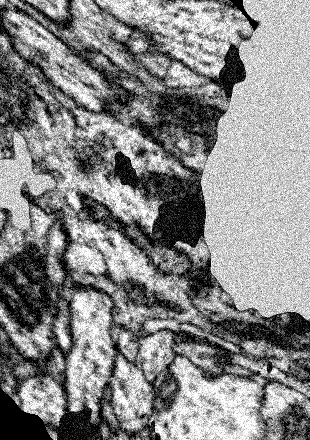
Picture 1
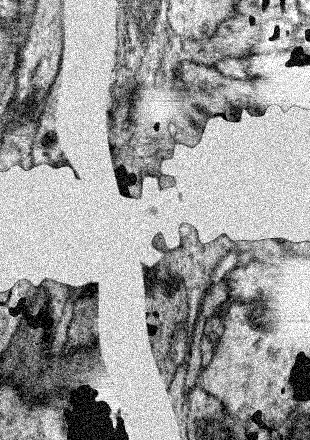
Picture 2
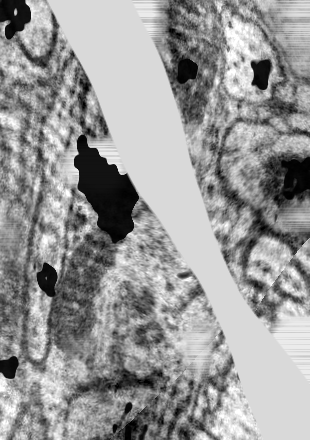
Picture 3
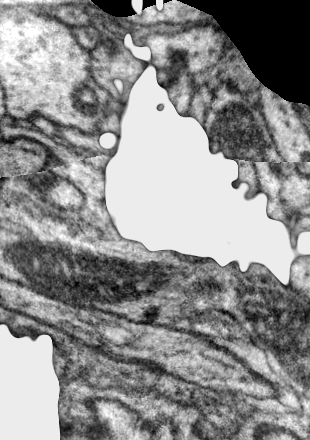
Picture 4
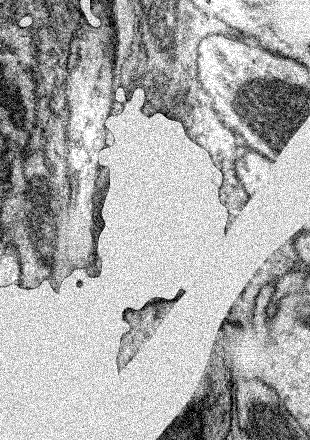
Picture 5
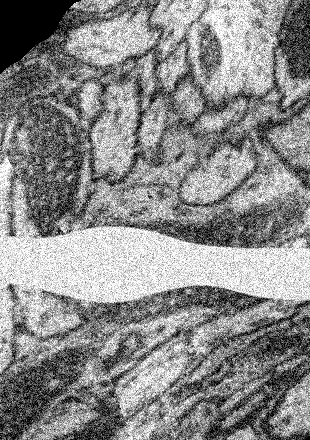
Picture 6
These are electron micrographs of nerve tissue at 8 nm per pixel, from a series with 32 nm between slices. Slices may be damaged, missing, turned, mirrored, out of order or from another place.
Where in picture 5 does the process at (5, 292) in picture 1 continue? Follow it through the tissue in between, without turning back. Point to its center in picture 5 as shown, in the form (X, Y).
(273, 101)

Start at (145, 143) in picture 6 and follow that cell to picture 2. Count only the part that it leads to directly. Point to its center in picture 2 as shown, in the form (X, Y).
(267, 249)

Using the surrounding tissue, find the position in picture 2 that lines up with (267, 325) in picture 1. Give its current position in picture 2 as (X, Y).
(158, 347)

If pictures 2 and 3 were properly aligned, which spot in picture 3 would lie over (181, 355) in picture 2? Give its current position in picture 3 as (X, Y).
(185, 403)

